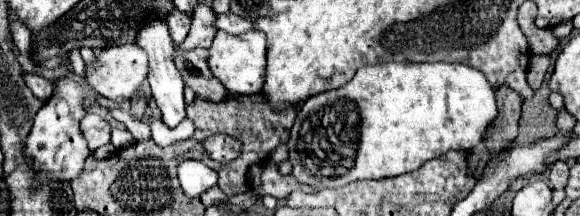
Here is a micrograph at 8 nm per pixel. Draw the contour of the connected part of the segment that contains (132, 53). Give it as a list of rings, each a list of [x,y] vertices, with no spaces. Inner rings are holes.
[[[123,44],[123,46],[113,46],[105,48],[99,58],[95,60],[93,66],[87,66],[87,76],[85,80],[89,86],[93,86],[101,96],[113,100],[113,102],[125,102],[131,100],[131,96],[143,86],[149,74],[149,62],[147,62],[147,52],[143,48],[137,48],[137,44]]]

